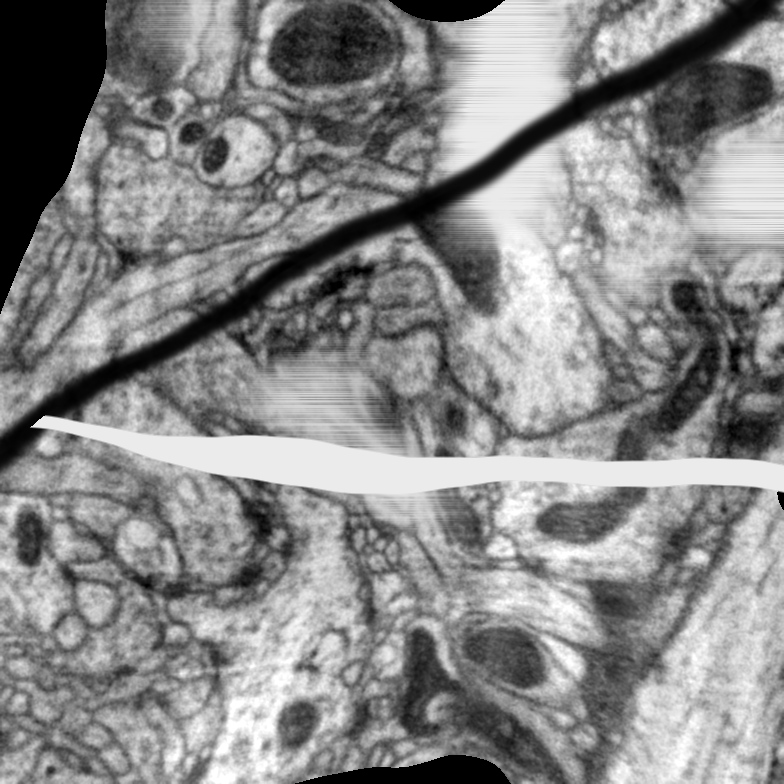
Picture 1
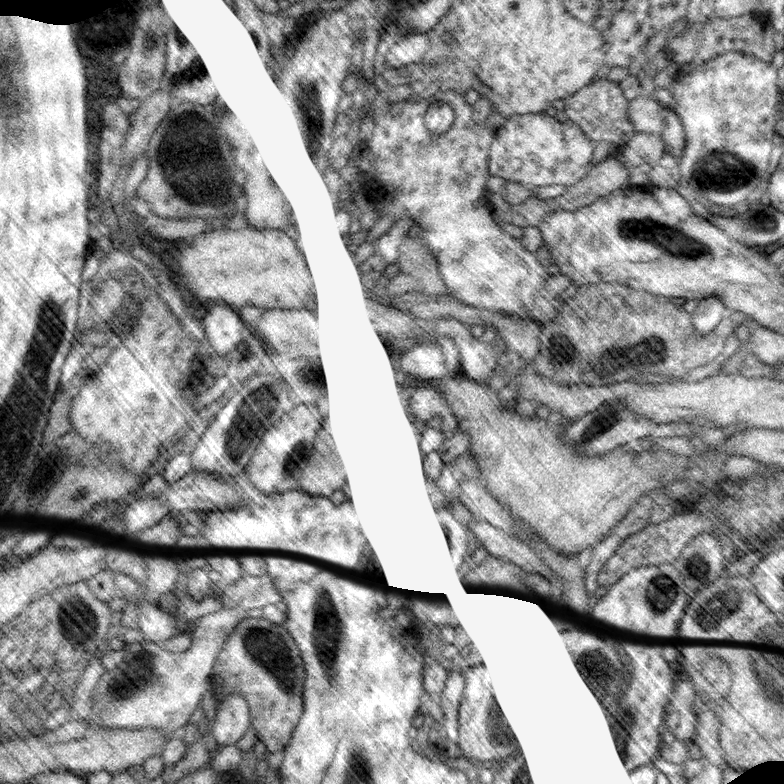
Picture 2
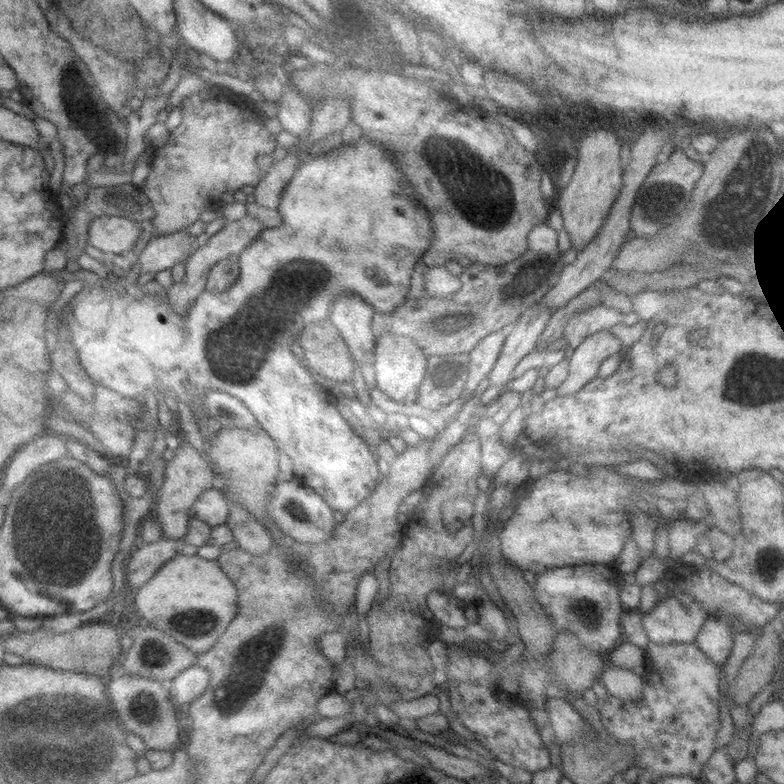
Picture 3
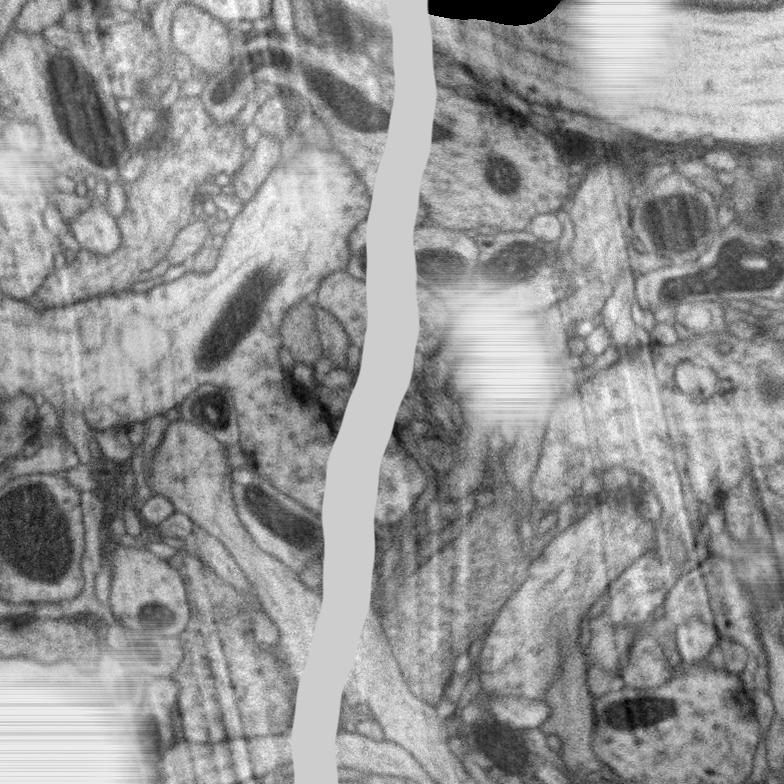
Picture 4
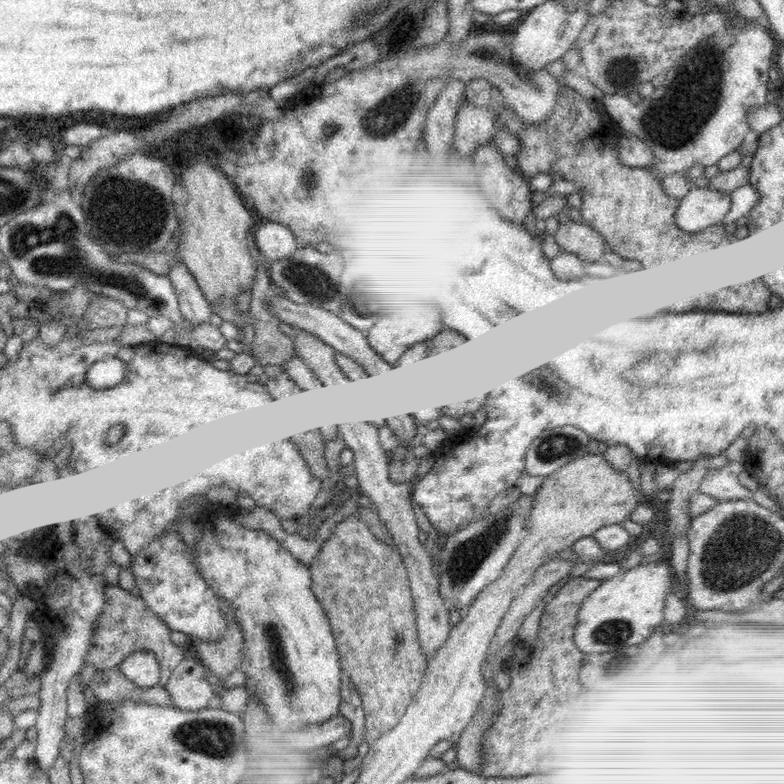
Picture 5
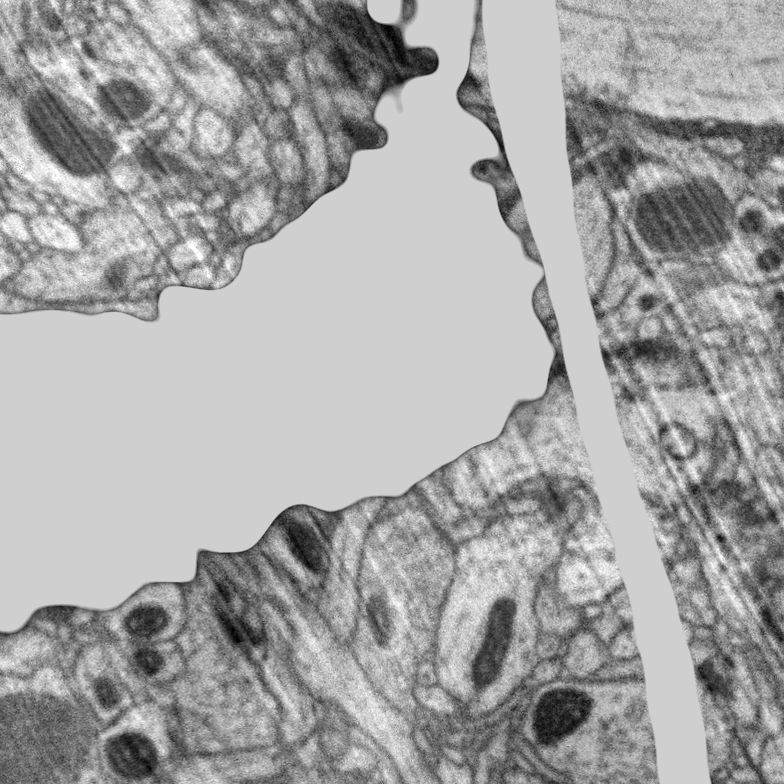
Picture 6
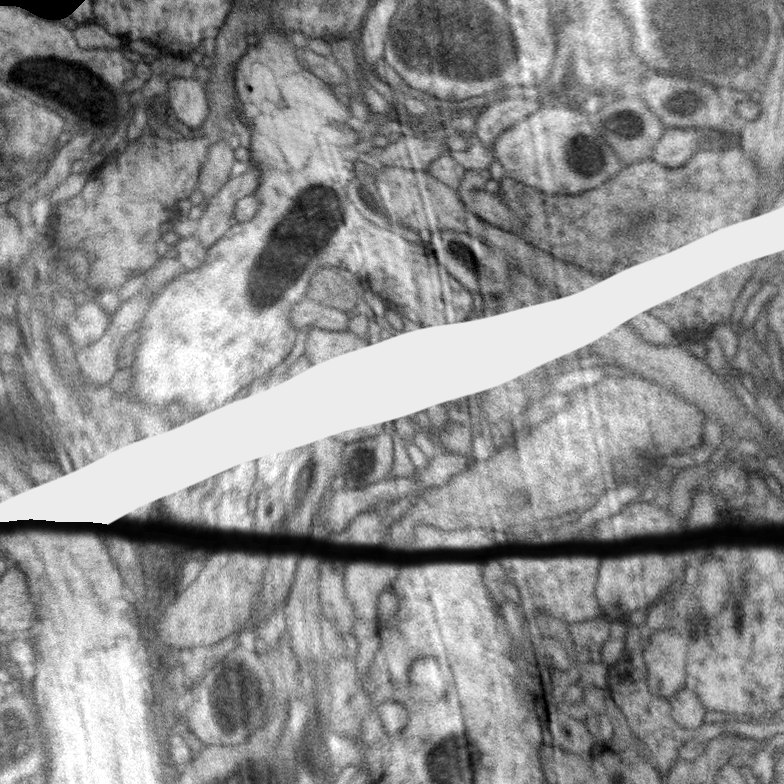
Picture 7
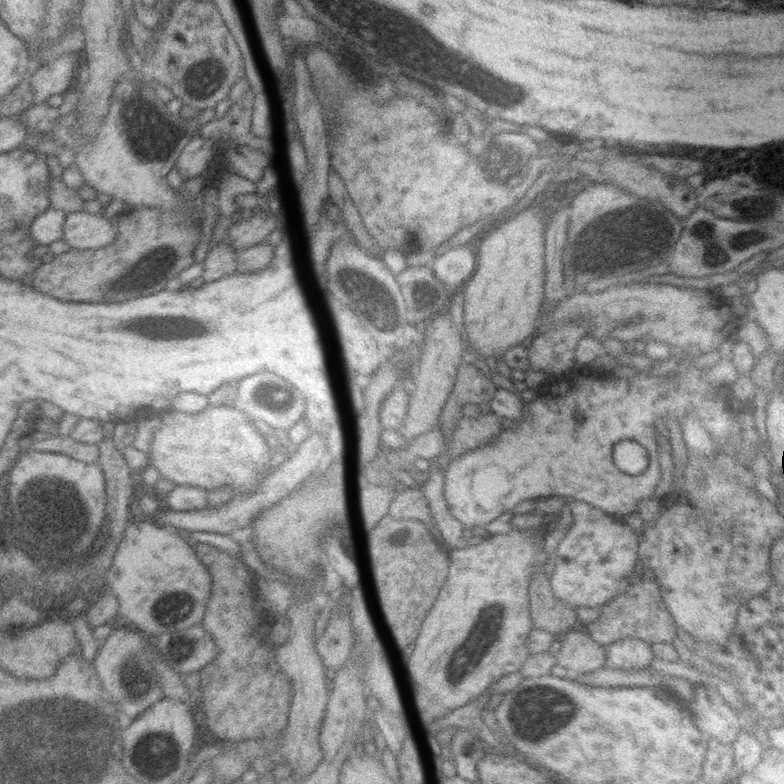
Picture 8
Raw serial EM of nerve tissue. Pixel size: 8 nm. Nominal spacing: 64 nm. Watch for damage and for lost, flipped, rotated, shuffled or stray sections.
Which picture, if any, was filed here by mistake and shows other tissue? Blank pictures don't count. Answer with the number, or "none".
none

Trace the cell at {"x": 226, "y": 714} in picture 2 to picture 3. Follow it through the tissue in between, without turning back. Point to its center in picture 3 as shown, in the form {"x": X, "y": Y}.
{"x": 108, "y": 234}

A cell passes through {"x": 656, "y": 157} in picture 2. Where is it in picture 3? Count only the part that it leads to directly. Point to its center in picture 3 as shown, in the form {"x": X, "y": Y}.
{"x": 624, "y": 684}

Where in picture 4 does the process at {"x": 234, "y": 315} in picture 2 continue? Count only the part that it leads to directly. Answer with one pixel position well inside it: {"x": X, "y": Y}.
{"x": 546, "y": 227}

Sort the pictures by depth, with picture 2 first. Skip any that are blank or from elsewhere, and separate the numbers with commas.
2, 8, 6, 5, 4, 1, 7, 3

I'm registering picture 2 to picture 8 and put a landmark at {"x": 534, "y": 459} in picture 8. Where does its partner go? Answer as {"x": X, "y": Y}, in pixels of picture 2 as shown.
{"x": 449, "y": 215}

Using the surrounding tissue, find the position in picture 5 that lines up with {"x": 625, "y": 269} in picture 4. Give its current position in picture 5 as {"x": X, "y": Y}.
{"x": 184, "y": 271}

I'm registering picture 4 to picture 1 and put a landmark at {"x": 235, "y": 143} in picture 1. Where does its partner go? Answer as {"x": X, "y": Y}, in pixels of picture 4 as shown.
{"x": 141, "y": 599}

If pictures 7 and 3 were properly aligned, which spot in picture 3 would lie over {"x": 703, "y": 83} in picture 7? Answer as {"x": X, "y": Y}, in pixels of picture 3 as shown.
{"x": 122, "y": 720}

